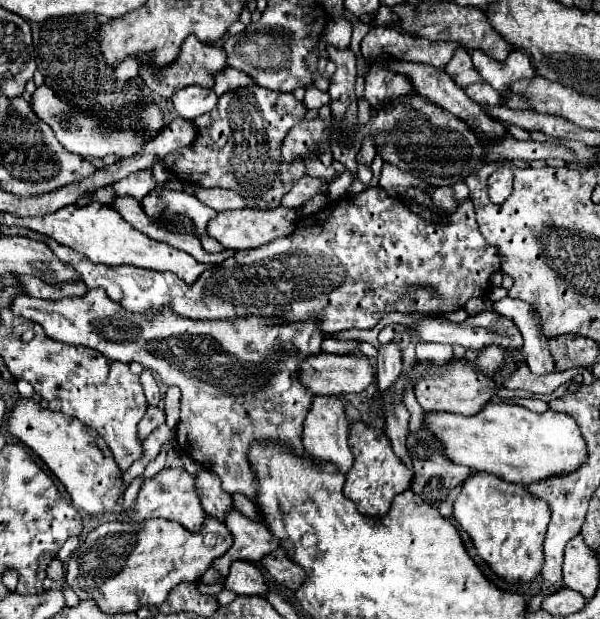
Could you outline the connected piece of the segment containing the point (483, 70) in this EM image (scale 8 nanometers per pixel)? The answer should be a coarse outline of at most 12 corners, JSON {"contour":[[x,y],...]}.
{"contour":[[512,49],[504,63],[472,51],[476,71],[504,99],[518,79],[534,77],[528,53]]}

